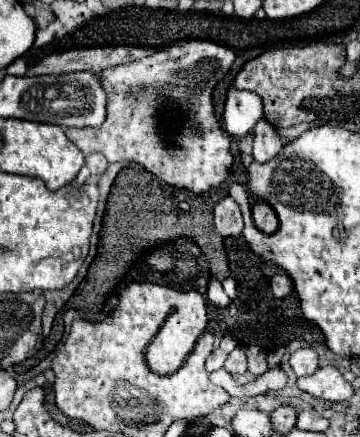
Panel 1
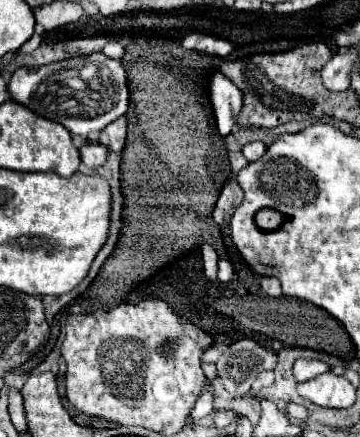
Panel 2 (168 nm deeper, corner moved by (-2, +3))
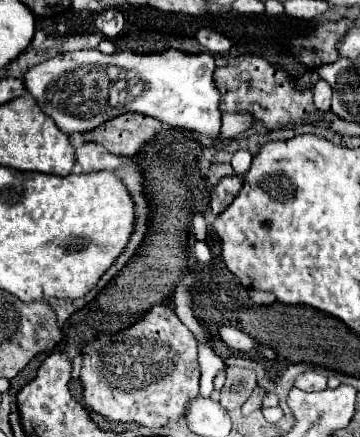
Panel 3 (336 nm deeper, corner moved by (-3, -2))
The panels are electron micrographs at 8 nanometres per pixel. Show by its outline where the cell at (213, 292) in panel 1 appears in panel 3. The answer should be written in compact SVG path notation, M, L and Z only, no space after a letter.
M195 214L191 224L193 224L193 230L195 230L195 238L205 240L207 238L207 222L205 222L203 214Z

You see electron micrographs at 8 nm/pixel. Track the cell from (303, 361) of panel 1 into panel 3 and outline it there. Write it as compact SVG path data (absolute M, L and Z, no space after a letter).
M309 370L309 372L303 372L297 376L295 386L305 392L319 392L319 390L327 388L327 378L323 374L317 374L315 370Z

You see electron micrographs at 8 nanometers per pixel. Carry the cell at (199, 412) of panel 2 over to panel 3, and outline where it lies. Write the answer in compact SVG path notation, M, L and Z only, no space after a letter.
M199 342L199 364L201 364L201 396L211 396L213 392L213 380L219 374L219 370L225 368L225 362L211 350L209 344Z

